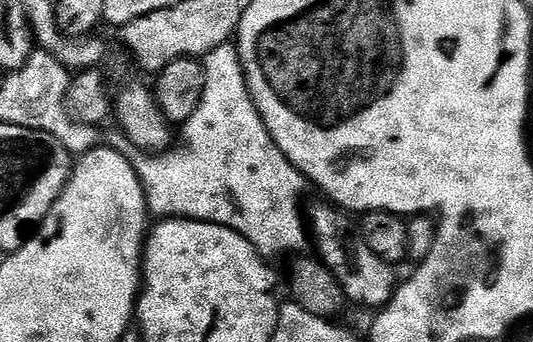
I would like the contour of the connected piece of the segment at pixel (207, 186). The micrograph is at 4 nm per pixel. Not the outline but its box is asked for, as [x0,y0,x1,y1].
[131,43,307,257]

